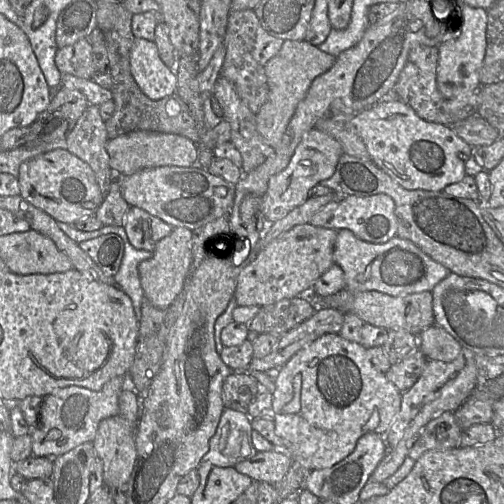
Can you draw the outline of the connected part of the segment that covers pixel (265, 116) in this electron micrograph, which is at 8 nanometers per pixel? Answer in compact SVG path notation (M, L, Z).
M306 40L284 41L278 54L266 64L268 97L256 113L256 129L266 144L273 148L278 146L297 105L306 96L312 81L328 71L336 59L337 57Z

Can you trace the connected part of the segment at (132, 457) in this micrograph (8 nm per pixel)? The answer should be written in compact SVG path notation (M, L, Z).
M130 385L126 386L119 394L118 415L100 422L93 442L95 451L103 466L104 485L123 493L126 492L137 458L135 440L139 421L139 402L140 395Z

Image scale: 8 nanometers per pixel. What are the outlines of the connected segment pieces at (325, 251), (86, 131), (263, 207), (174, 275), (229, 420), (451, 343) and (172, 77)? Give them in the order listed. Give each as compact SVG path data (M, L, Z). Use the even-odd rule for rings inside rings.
M311 223L297 225L282 233L267 245L259 248L256 256L240 272L234 293L234 298L239 306L256 305L263 307L282 299L311 294L314 283L333 264L333 250L337 231L335 229L323 228Z
M89 104L66 137L67 150L93 170L101 192L106 195L114 179L106 150L108 133L98 105Z
M316 128L310 129L296 147L288 165L269 179L266 192L262 196L248 194L244 197L240 205L242 221L251 220L256 213L261 213L271 222L285 217L310 197L312 187L333 175L343 153L342 146L333 137Z
M174 227L172 232L162 238L153 250L151 258L138 265L141 287L144 296L156 308L168 309L183 289L190 274L192 263L192 230Z
M225 408L202 462L218 467L234 467L253 457L257 450L252 443L251 421L246 411Z
M437 324L428 327L417 337L419 349L427 359L451 362L462 352L459 342Z
M135 38L131 71L141 90L152 100L177 93L177 75L161 59L155 41Z

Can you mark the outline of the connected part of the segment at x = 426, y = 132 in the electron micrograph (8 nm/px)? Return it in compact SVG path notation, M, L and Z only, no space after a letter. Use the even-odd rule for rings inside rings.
M399 99L379 101L355 113L352 124L364 142L370 159L405 189L442 191L447 185L459 182L466 176L465 162L473 155L474 148L458 137L450 126L423 120Z

